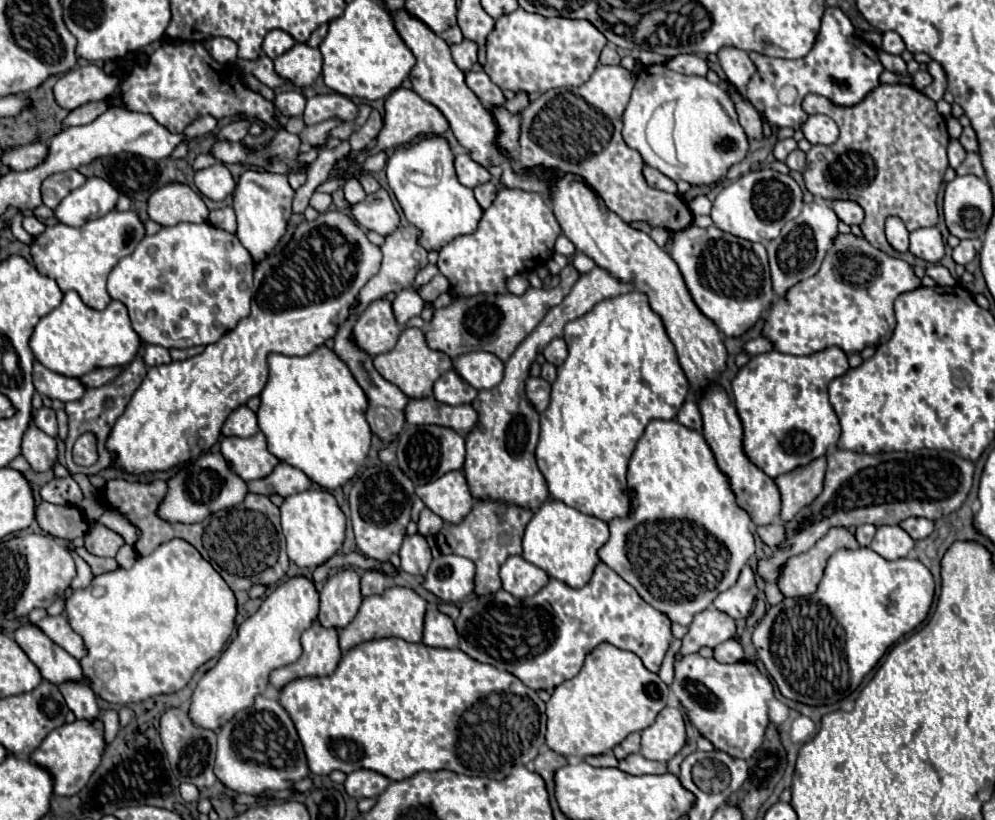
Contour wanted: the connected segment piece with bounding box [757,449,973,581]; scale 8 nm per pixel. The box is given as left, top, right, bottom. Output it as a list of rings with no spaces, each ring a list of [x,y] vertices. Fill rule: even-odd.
[[[835,449],[831,455],[827,455],[827,475],[825,475],[825,489],[823,493],[811,503],[811,509],[801,509],[791,521],[785,521],[785,541],[769,557],[759,559],[757,563],[757,575],[765,581],[777,581],[779,571],[785,565],[785,561],[793,555],[799,555],[815,545],[831,527],[847,527],[853,529],[863,523],[873,523],[875,527],[881,525],[897,525],[907,517],[925,517],[925,519],[939,519],[943,515],[949,515],[957,511],[973,481],[973,463],[949,453],[949,451],[937,451],[937,449],[919,449],[913,453],[877,453],[877,455],[859,455],[853,451]]]

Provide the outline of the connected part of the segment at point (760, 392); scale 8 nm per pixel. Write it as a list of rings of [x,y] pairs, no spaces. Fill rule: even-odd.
[[[827,347],[811,355],[787,355],[779,351],[767,351],[749,359],[733,379],[733,397],[739,419],[743,423],[743,451],[753,465],[765,471],[769,477],[787,473],[799,465],[805,465],[827,453],[829,445],[835,445],[841,435],[841,427],[835,411],[829,407],[827,387],[829,381],[843,375],[849,369],[847,357],[837,347]]]

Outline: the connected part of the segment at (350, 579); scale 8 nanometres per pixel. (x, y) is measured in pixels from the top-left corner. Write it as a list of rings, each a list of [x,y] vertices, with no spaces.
[[[343,569],[327,579],[319,591],[319,621],[323,627],[343,629],[357,615],[361,605],[361,575]]]

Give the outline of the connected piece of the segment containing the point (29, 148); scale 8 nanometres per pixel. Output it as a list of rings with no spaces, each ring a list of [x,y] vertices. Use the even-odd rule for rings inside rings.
[[[29,143],[23,147],[5,149],[3,163],[9,165],[13,171],[27,171],[37,167],[47,157],[47,145],[45,143]]]

